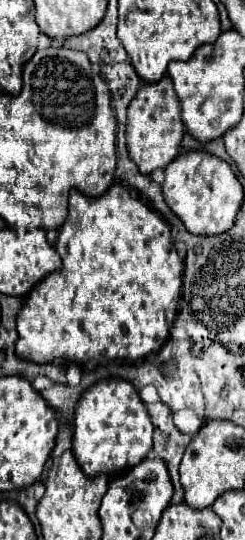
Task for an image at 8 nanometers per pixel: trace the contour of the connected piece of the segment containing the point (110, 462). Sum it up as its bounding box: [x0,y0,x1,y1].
[72,379,152,475]

